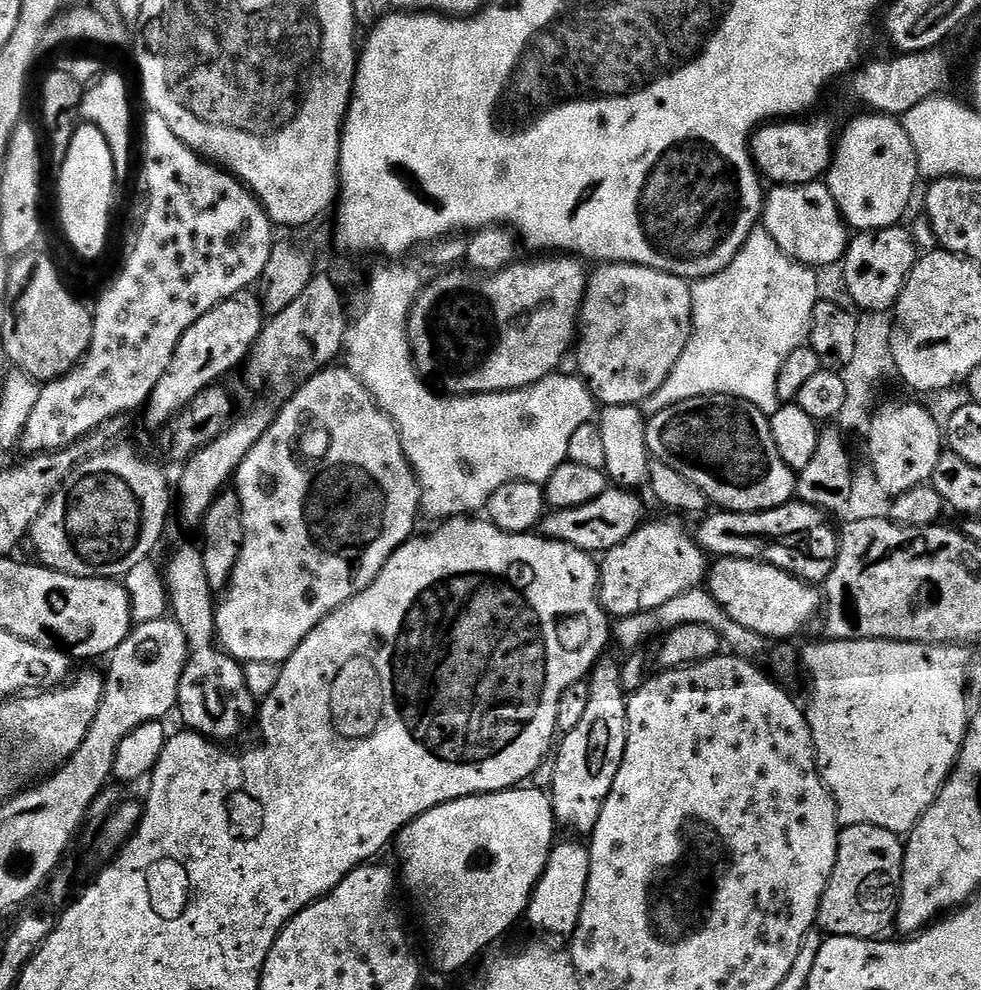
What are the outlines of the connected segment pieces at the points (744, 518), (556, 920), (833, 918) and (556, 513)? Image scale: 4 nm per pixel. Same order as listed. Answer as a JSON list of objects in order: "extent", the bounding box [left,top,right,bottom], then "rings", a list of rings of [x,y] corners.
[{"extent":[694,502,840,586],"rings":[[[789,502],[765,512],[712,510],[704,518],[694,528],[694,535],[696,543],[709,557],[737,556],[743,560],[763,560],[813,586],[823,585],[836,564],[840,549],[838,532],[832,529],[833,521],[821,508],[803,502]]]},{"extent":[526,843,590,937],"rings":[[[557,843],[548,856],[542,878],[532,891],[532,901],[528,904],[526,920],[529,920],[540,932],[549,932],[552,936],[571,937],[576,931],[582,906],[588,889],[590,874],[590,852],[580,844]]]},{"extent":[816,824,905,940],"rings":[[[855,824],[849,828],[841,827],[838,838],[838,854],[834,870],[826,890],[822,894],[820,909],[816,915],[816,924],[828,936],[849,936],[871,940],[885,935],[884,932],[896,923],[896,914],[900,910],[900,883],[904,873],[905,841],[899,835],[882,826]]]},{"extent":[538,486,645,554],"rings":[[[610,486],[594,502],[577,508],[558,508],[549,511],[538,525],[538,532],[549,540],[561,540],[589,554],[603,554],[614,546],[626,542],[645,523],[644,504],[635,491],[619,486]]]}]

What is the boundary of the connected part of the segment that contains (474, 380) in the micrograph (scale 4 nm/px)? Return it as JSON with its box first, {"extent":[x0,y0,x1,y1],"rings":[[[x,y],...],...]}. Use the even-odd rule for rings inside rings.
{"extent":[408,254,589,396],"rings":[[[548,254],[543,258],[532,258],[525,264],[513,262],[507,268],[491,274],[477,274],[472,270],[464,272],[448,272],[437,280],[432,280],[423,285],[420,295],[416,297],[412,313],[408,319],[408,345],[412,348],[412,359],[416,362],[416,371],[427,378],[433,385],[441,384],[443,391],[448,396],[481,396],[484,392],[512,392],[516,388],[529,388],[531,384],[537,384],[542,378],[553,375],[556,368],[564,360],[568,351],[574,348],[574,341],[578,336],[578,321],[580,319],[580,307],[584,305],[584,292],[588,289],[589,273],[584,272],[585,265],[579,259],[568,254]],[[460,292],[461,300],[456,304],[456,317],[451,320],[448,317],[448,296]]]}

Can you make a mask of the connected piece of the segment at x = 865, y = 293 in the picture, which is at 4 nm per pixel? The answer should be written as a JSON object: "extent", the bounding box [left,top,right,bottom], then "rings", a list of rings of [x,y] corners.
{"extent":[843,227,918,313],"rings":[[[907,227],[877,228],[874,232],[856,232],[849,239],[843,265],[847,299],[860,307],[861,313],[891,313],[916,265],[918,249]]]}

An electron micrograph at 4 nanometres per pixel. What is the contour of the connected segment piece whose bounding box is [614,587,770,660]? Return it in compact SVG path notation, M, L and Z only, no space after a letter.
M703 587L692 588L690 591L683 592L662 606L656 607L652 611L639 612L636 615L621 617L617 621L617 628L614 628L614 640L620 647L628 650L627 652L637 651L646 640L656 634L672 631L680 625L709 625L710 630L718 633L723 640L725 647L735 656L744 659L756 660L758 656L767 655L770 642L767 637L758 634L756 631L748 630L744 626L739 626L734 622L729 614L724 610L720 603L712 596L711 592Z

